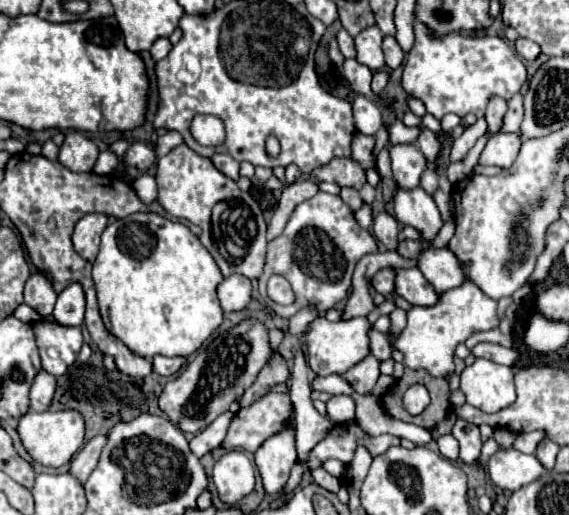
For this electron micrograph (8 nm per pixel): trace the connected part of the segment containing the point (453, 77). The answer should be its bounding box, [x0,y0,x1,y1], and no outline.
[402,21,528,119]

